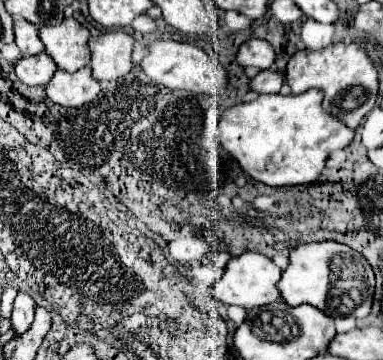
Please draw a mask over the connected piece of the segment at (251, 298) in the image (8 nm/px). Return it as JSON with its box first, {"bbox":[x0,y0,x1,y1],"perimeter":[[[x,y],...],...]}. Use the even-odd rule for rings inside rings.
{"bbox":[214,251,282,309],"perimeter":[[[246,251],[228,263],[226,273],[214,285],[214,297],[224,305],[240,305],[246,309],[264,307],[264,305],[280,299],[280,291],[276,287],[280,277],[282,277],[282,269],[278,265],[274,265],[272,259],[268,259],[266,255],[260,255],[256,251]]]}

